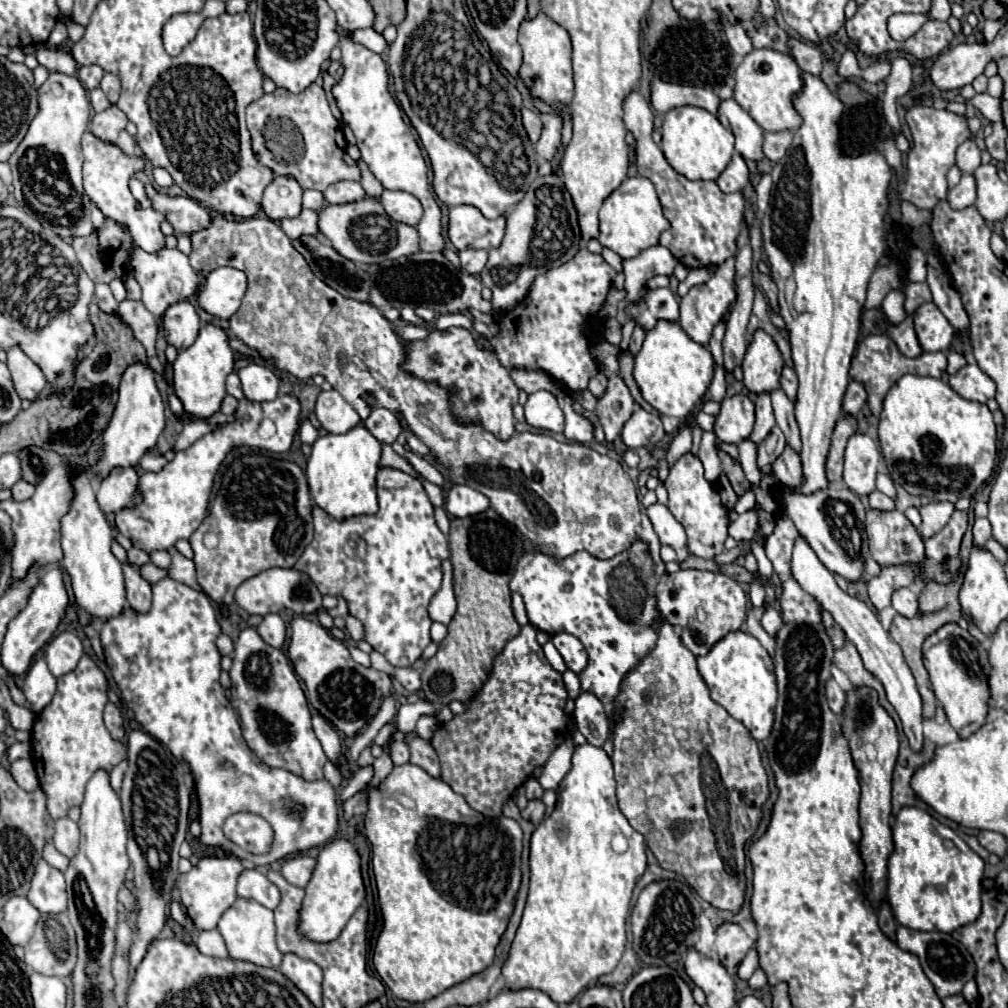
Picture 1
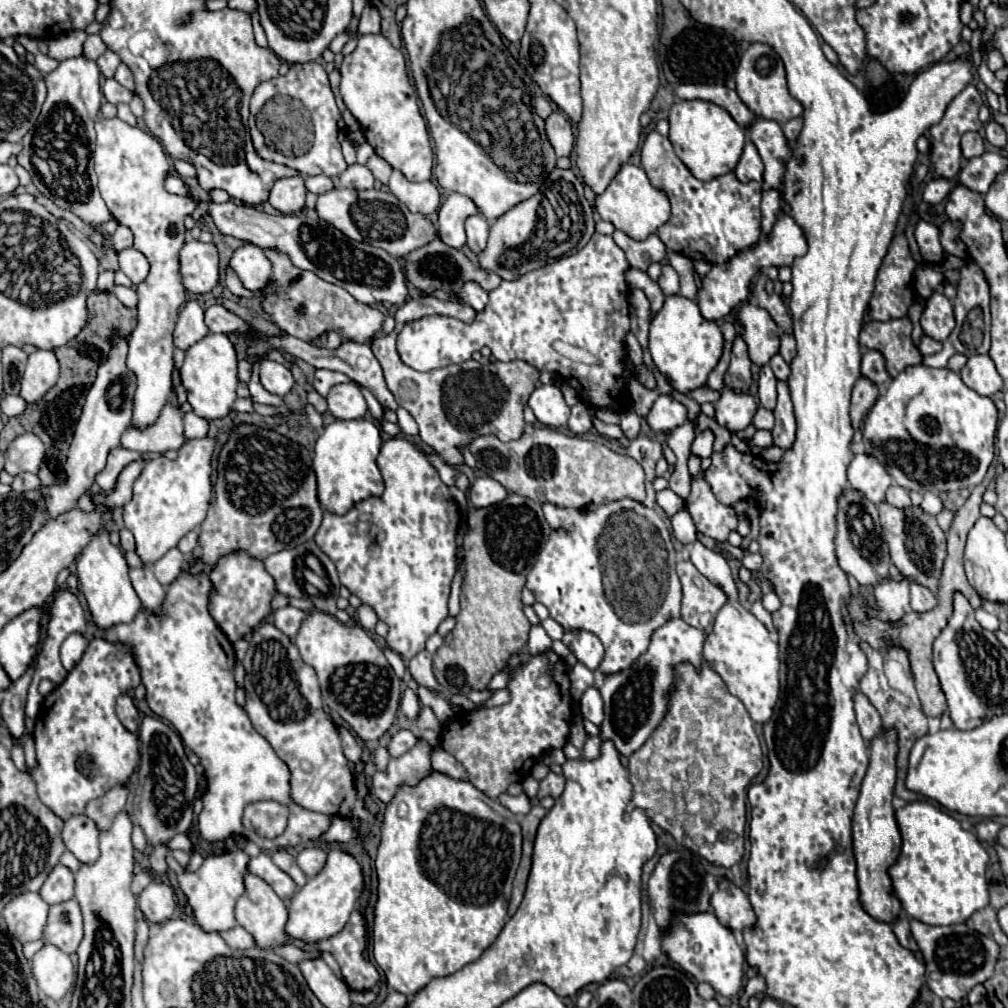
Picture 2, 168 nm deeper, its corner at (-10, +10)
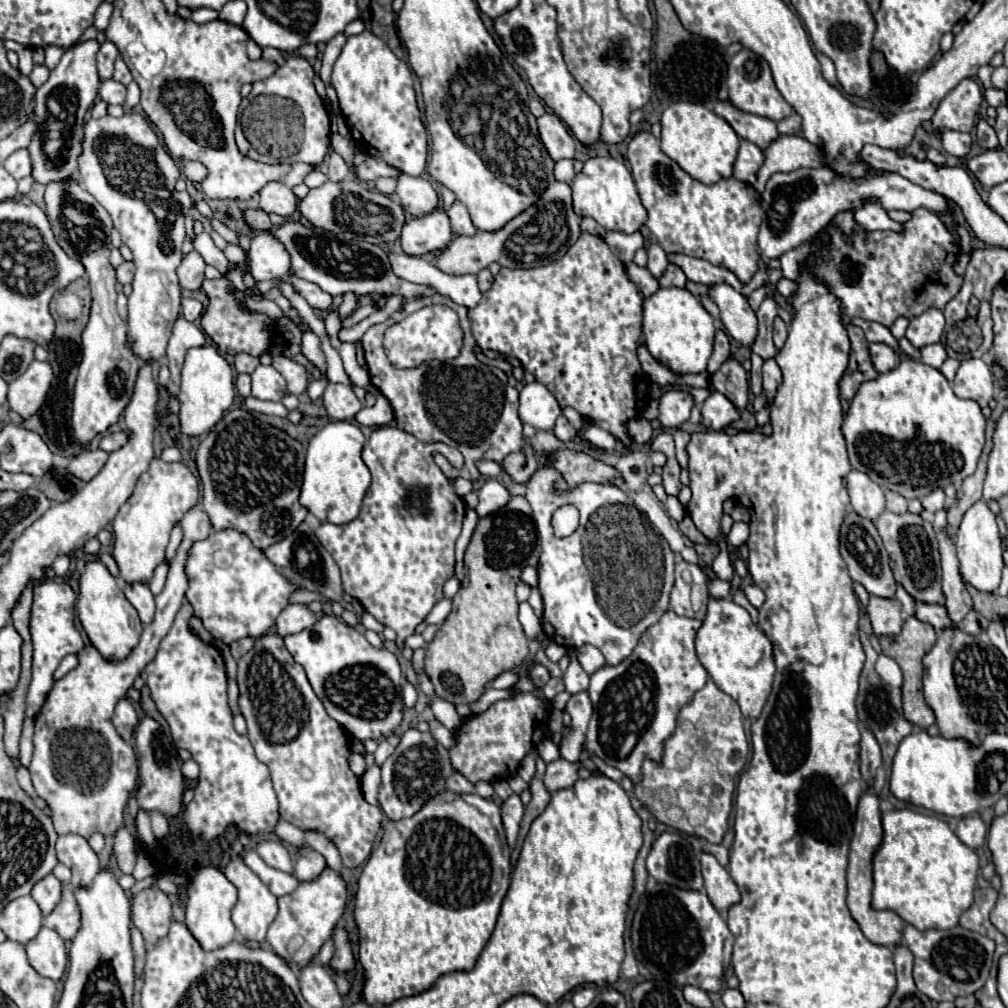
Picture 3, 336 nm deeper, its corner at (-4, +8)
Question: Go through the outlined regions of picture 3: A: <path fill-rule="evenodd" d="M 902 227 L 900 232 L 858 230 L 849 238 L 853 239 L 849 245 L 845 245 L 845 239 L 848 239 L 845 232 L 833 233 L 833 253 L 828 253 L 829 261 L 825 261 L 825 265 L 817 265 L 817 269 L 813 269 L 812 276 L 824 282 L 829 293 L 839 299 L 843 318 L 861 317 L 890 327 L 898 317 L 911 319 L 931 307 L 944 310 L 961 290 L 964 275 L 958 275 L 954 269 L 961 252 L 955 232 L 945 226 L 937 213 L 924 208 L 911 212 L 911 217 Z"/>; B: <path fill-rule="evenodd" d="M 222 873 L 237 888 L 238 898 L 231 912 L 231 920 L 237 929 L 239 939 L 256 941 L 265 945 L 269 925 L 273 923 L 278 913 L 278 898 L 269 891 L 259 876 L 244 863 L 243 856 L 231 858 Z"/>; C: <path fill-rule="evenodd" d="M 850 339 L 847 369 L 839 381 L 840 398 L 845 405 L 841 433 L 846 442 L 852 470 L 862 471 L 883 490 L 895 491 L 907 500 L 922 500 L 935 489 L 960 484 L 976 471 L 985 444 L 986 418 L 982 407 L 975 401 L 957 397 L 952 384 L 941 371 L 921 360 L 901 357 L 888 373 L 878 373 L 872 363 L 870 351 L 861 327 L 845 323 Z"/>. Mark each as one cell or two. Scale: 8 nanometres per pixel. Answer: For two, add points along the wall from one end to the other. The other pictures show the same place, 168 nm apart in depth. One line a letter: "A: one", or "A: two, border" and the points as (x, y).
A: one
B: one
C: two, border (880, 374), (865, 380), (856, 389), (854, 395), (847, 403)

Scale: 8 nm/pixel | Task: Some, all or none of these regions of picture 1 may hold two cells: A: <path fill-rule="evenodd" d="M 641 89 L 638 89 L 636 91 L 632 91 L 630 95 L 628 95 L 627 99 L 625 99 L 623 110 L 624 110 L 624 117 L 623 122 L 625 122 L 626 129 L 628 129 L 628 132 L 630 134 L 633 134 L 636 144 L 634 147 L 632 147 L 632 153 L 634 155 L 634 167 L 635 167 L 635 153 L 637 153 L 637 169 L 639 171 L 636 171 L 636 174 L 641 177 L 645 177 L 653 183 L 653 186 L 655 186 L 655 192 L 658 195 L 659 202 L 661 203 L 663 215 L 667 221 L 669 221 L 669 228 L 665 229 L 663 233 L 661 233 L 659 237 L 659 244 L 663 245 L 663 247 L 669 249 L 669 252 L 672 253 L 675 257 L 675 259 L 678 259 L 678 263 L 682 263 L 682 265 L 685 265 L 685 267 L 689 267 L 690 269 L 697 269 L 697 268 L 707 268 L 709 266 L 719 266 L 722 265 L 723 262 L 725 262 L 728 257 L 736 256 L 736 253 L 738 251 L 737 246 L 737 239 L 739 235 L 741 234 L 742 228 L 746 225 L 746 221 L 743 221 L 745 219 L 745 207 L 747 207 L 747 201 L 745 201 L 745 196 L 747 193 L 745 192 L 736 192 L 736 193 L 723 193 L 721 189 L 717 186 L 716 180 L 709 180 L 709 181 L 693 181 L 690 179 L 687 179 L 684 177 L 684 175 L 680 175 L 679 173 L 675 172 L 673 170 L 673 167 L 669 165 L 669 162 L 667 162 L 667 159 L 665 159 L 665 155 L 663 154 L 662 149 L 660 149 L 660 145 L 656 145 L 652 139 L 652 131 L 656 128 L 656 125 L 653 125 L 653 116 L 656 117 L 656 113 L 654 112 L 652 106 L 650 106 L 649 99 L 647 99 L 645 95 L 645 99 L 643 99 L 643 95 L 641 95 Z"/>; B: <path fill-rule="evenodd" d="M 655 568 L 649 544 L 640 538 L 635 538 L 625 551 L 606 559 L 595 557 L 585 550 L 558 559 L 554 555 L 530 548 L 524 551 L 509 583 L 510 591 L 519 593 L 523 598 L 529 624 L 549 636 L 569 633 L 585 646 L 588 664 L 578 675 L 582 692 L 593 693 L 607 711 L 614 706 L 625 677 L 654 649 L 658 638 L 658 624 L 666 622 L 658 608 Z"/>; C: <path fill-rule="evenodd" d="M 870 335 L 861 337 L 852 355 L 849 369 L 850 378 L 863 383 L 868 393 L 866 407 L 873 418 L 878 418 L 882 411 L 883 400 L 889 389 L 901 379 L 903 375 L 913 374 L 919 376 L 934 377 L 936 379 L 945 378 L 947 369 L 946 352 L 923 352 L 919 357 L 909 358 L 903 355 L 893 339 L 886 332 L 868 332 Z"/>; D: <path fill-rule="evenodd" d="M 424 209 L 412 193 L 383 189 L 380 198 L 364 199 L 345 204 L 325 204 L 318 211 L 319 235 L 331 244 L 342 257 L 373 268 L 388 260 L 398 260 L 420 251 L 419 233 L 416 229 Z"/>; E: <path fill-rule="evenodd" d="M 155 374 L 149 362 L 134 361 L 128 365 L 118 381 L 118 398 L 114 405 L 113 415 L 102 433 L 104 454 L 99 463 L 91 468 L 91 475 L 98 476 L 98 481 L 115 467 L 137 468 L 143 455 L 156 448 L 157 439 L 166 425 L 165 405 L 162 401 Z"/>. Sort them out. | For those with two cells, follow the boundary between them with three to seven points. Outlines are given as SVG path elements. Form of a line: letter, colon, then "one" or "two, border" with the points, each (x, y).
A: one
B: one
C: one
D: two, border (379, 198), (378, 201), (382, 208), (394, 220), (415, 226)
E: one

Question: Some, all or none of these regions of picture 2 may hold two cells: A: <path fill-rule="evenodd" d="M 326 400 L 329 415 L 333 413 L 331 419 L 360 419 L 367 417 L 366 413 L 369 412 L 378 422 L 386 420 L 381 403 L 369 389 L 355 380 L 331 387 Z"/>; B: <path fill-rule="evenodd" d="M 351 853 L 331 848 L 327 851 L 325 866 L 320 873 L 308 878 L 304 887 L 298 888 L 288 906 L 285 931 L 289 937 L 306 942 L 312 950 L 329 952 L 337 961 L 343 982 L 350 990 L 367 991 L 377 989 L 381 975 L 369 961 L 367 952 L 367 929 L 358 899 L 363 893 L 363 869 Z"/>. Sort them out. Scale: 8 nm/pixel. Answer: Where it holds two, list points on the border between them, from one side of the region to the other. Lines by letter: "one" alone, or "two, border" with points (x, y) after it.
A: two, border (351, 383), (359, 389), (366, 402), (368, 411)
B: two, border (358, 908), (349, 915), (348, 920), (339, 932), (327, 938), (317, 940), (310, 946)

